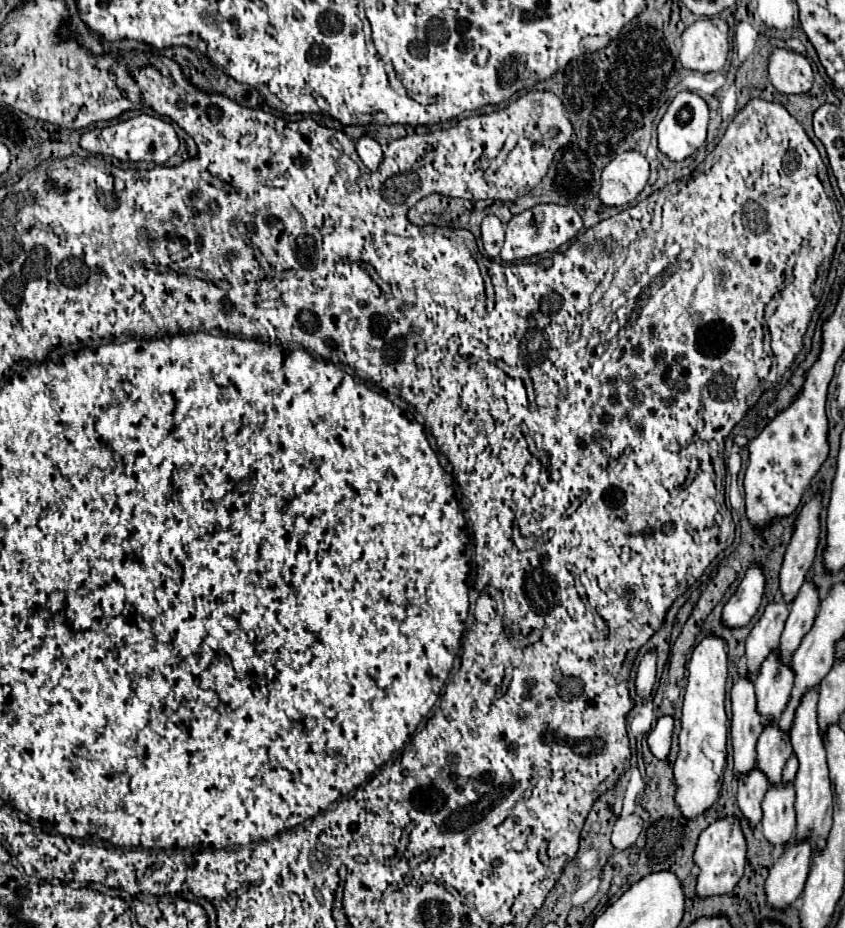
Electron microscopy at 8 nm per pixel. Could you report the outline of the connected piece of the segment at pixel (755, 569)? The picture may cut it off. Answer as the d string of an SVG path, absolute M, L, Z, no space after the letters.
M751 565L747 569L745 579L739 583L735 595L727 601L721 613L721 625L727 629L745 627L753 615L759 611L761 597L763 597L765 577L759 565Z

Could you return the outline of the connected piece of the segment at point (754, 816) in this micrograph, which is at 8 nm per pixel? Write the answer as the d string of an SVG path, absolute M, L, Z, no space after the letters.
M753 769L747 777L739 779L739 789L737 789L737 805L747 819L749 827L755 831L759 827L759 821L763 817L761 813L761 801L763 793L769 789L769 783L765 775L759 769Z

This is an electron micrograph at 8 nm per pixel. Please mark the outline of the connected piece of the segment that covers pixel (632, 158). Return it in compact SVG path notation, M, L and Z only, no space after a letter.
M637 151L617 155L601 173L599 199L605 207L625 207L645 187L650 177L650 165Z

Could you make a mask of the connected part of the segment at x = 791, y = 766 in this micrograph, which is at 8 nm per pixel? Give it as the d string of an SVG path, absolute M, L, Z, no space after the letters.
M791 753L791 757L787 759L787 765L785 765L785 769L783 769L783 785L791 783L791 781L795 779L795 775L797 775L797 767L799 767L797 757Z

